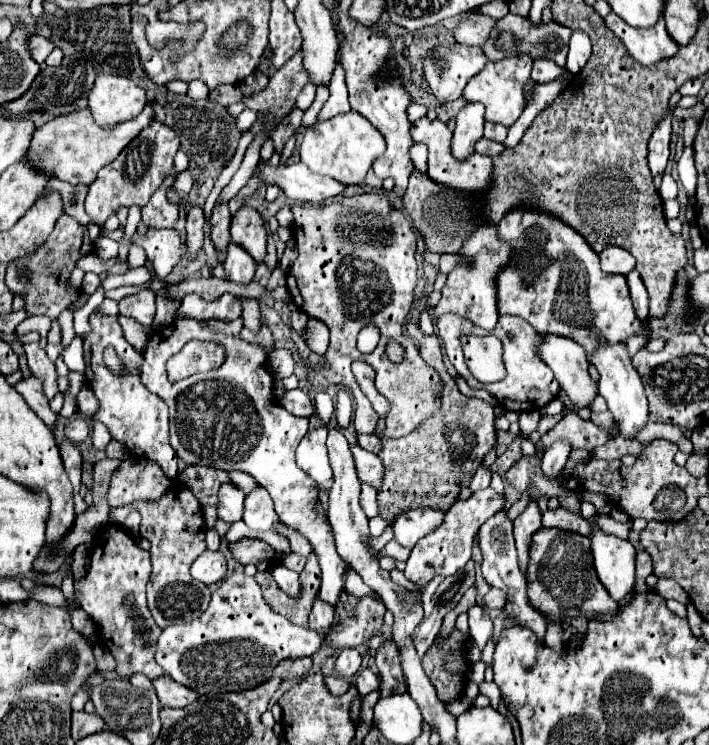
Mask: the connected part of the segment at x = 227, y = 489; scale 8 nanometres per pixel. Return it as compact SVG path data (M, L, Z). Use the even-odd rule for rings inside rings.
M223 484L219 490L219 518L223 522L237 522L243 516L245 492L235 484Z

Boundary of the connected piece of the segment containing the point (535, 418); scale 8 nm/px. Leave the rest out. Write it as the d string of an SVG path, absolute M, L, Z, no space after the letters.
M529 410L519 414L518 424L523 434L530 434L537 430L540 421L540 413L538 410Z

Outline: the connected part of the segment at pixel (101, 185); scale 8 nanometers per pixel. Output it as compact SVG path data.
M153 120L153 124L149 124L149 128L143 128L143 132L139 136L135 136L123 150L121 154L115 158L115 162L107 164L105 168L101 168L101 172L97 174L97 180L89 186L89 194L85 200L85 208L87 214L103 224L109 216L115 214L115 210L119 206L145 206L151 198L151 194L163 184L167 174L177 174L173 168L173 158L179 150L179 136L165 124L161 124L159 120Z

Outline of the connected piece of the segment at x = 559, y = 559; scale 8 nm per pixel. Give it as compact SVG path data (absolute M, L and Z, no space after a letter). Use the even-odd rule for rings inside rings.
M539 528L533 534L529 556L525 574L527 596L533 608L545 612L551 620L561 622L563 616L595 618L597 614L617 614L617 602L605 592L605 586L599 582L593 568L589 538L567 530Z

